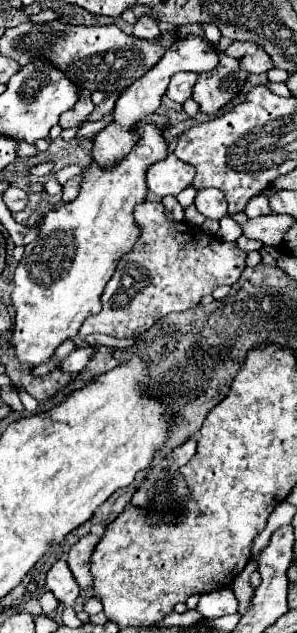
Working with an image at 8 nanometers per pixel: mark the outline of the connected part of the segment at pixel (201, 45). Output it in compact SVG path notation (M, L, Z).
M187 35L185 39L177 39L173 43L173 47L169 47L169 51L165 51L165 55L151 67L151 71L147 71L141 79L137 79L129 89L125 89L121 93L121 97L115 103L113 109L113 117L115 121L103 129L101 133L95 135L95 145L91 151L91 157L95 163L101 163L103 167L113 167L121 157L127 155L127 151L133 147L133 143L137 143L137 123L151 115L159 105L161 105L161 97L167 91L169 79L179 73L179 71L191 71L191 73L207 73L213 71L219 63L217 51L215 51L215 43L207 41L201 35Z

